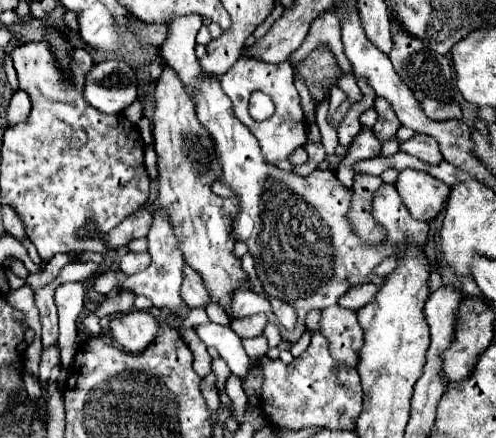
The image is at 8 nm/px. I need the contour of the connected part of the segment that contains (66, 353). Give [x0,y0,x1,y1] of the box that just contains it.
[55,283,85,369]

